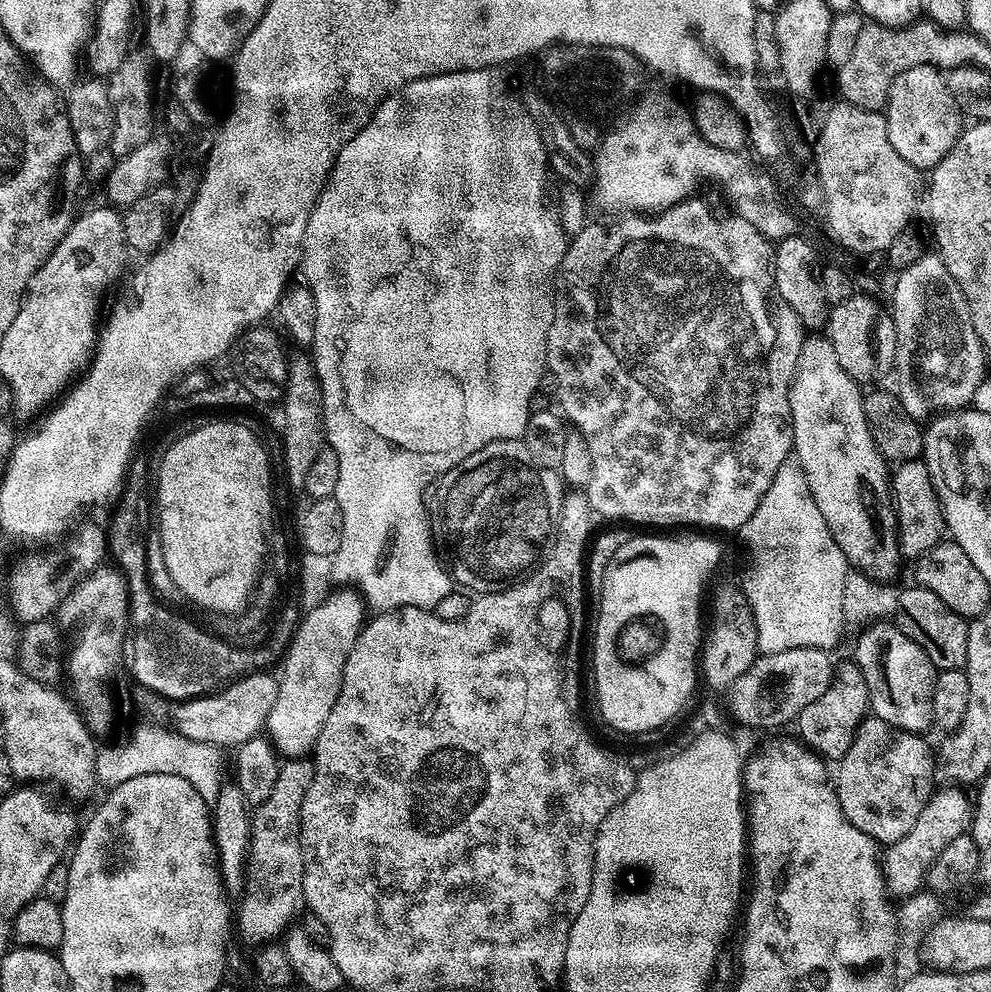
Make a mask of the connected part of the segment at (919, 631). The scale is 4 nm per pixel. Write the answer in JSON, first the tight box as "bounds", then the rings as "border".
{"bounds":[894,586,969,670],"border":[[[919,586],[912,588],[901,587],[898,598],[897,610],[894,615],[894,623],[897,628],[910,638],[930,658],[930,662],[937,670],[954,670],[955,668],[967,669],[968,655],[968,625],[969,621],[963,616],[954,614],[938,594],[930,594],[930,590]]]}

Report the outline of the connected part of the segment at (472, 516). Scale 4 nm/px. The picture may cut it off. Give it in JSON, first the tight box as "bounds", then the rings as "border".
{"bounds":[430,439,566,594],"border":[[[523,439],[499,440],[482,446],[482,450],[474,450],[474,454],[462,458],[458,466],[446,470],[435,481],[435,492],[436,501],[430,504],[430,527],[435,547],[450,569],[453,581],[461,589],[472,594],[483,594],[501,592],[503,588],[519,584],[537,567],[560,521],[566,485],[557,469],[539,468],[532,461]]]}

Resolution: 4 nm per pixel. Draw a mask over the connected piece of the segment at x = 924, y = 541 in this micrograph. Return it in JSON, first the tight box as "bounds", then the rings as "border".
{"bounds":[890,459,946,562],"border":[[[923,459],[897,463],[890,476],[890,491],[892,506],[896,509],[896,534],[900,537],[900,555],[905,561],[915,562],[946,536],[944,512],[940,509],[940,499]]]}

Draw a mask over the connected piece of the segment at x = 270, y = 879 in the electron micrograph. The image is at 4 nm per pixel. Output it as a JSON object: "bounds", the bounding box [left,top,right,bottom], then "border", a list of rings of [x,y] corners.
{"bounds":[238,758,314,946],"border":[[[288,758],[283,761],[275,779],[274,790],[270,798],[254,808],[252,812],[252,837],[248,847],[248,877],[244,879],[244,909],[238,912],[238,920],[244,923],[244,936],[259,946],[275,941],[293,923],[292,920],[301,915],[305,907],[304,887],[304,847],[300,845],[300,815],[302,802],[306,798],[306,790],[310,790],[310,782],[314,782],[314,766],[308,758]]]}

